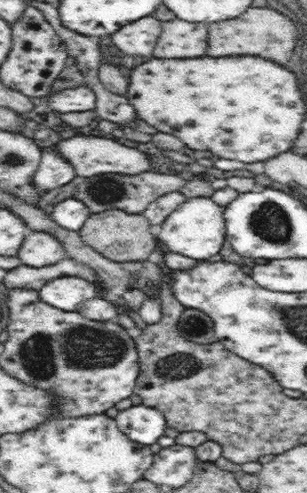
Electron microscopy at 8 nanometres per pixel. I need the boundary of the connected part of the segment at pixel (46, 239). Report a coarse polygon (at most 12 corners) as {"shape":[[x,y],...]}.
{"shape":[[30,230],[19,244],[21,264],[41,268],[69,258],[52,234]]}

